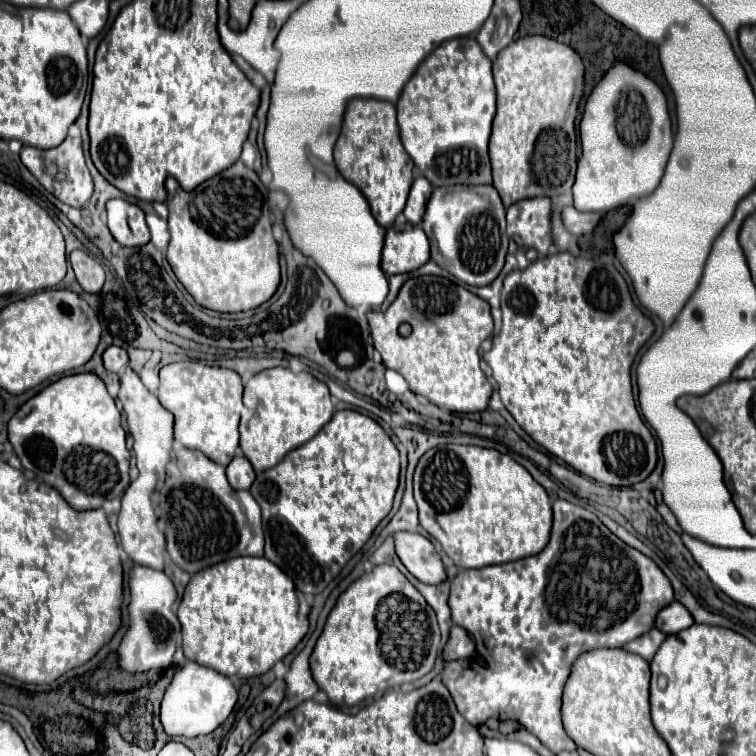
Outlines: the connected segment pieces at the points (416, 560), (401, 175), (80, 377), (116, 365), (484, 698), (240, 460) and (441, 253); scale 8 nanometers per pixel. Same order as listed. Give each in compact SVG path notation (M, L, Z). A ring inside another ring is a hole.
M396 532L394 550L408 572L426 584L440 584L446 578L444 564L432 542L418 532Z
M376 98L350 100L342 122L342 132L334 146L334 160L340 174L358 186L366 196L376 222L384 228L390 228L394 218L404 210L414 178L414 164L400 142L396 106Z
M72 374L64 376L34 398L30 398L8 422L8 442L12 444L22 466L32 474L44 476L44 482L54 486L74 510L96 510L104 502L118 498L128 486L128 462L126 432L120 426L120 412L106 392L104 382L96 374Z
M108 346L104 350L104 354L102 354L102 360L104 360L104 368L108 372L120 374L126 368L126 364L128 364L128 354L120 346Z
M554 500L552 512L550 542L540 554L500 566L458 570L452 578L448 598L452 622L462 626L472 640L474 634L486 634L482 642L474 640L476 650L486 662L486 670L476 676L476 680L460 680L456 674L448 674L450 680L444 680L444 684L458 712L472 726L482 726L488 718L512 720L514 716L514 720L532 732L552 754L560 754L564 750L576 750L576 744L568 738L560 720L562 686L572 662L586 650L620 648L646 634L654 626L660 608L674 600L674 592L664 572L648 556L616 538L596 514L566 500Z
M238 454L228 466L226 466L226 476L232 488L236 490L248 490L256 478L252 464L248 462L246 456Z
M488 184L434 188L422 220L422 230L430 242L430 258L470 286L488 286L500 274L508 254L504 214L498 192Z

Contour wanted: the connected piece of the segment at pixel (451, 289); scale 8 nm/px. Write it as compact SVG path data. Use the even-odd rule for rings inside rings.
M418 276L410 278L402 284L396 300L390 304L386 312L368 312L368 324L374 340L374 348L380 352L386 368L396 370L408 382L414 394L428 398L432 404L452 410L452 412L480 412L486 410L492 386L480 370L480 344L492 334L494 322L490 316L490 306L480 296L468 292L466 288L454 284L448 278L440 276ZM402 322L412 324L412 334L402 338L398 334L398 326Z

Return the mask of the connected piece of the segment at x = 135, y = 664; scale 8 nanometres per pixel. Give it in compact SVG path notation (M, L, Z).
M134 564L128 588L130 588L130 604L128 604L130 626L118 646L118 664L124 672L130 674L148 672L152 668L168 668L176 650L176 642L180 638L180 622L172 610L176 602L174 584L164 572Z

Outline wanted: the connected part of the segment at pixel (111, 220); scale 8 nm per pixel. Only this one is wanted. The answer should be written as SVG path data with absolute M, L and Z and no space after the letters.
M116 198L106 204L106 210L108 210L108 228L116 238L116 242L128 248L148 244L150 232L144 220L144 212L136 204Z

